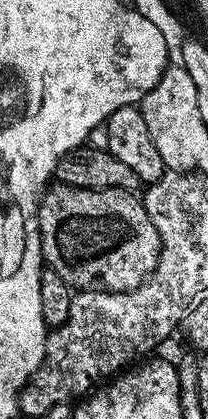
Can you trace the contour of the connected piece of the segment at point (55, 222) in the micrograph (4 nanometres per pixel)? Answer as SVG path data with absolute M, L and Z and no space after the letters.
M61 183L51 184L38 203L38 230L40 231L43 262L49 269L56 271L56 275L60 275L60 279L64 279L64 283L68 283L74 291L105 289L108 293L130 293L133 289L139 289L154 274L154 269L162 254L162 236L156 231L152 219L148 219L148 211L140 200L139 194L128 189L85 189Z

